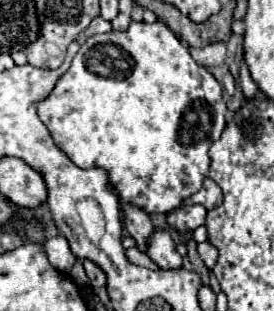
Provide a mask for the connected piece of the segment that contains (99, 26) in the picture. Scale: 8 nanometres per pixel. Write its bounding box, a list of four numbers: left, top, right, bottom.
[85,16,111,36]

